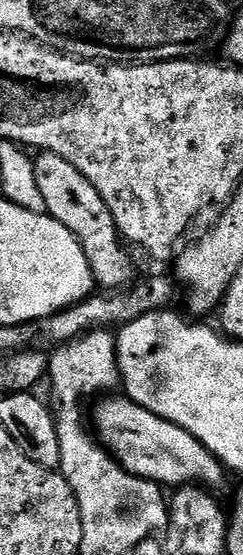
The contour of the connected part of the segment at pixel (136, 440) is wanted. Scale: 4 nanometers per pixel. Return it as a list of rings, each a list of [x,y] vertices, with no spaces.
[[[113,394],[98,399],[96,404],[93,416],[91,412],[95,435],[109,451],[109,455],[131,474],[153,480],[162,486],[204,486],[209,490],[217,490],[227,477],[221,461],[191,434],[187,434],[187,430],[151,414],[151,410],[139,406],[134,400]]]

